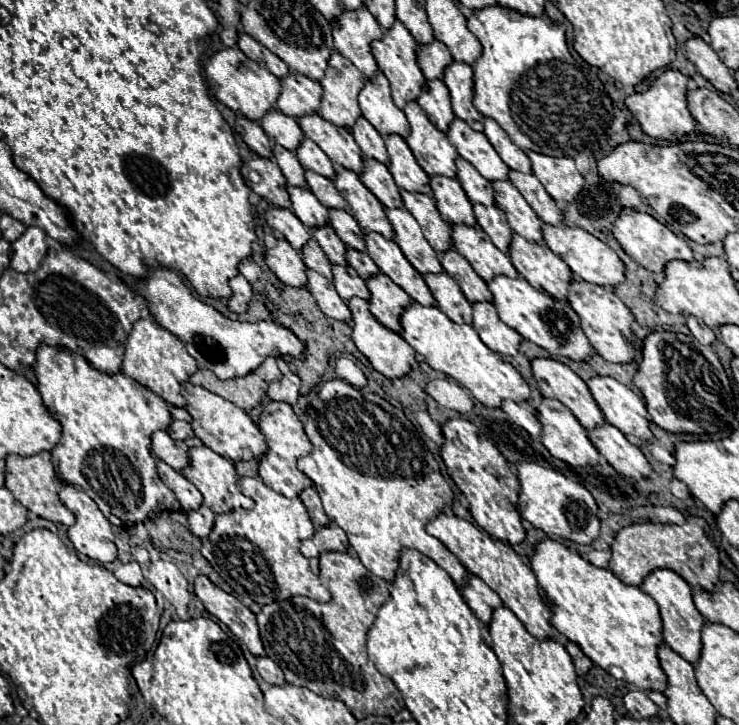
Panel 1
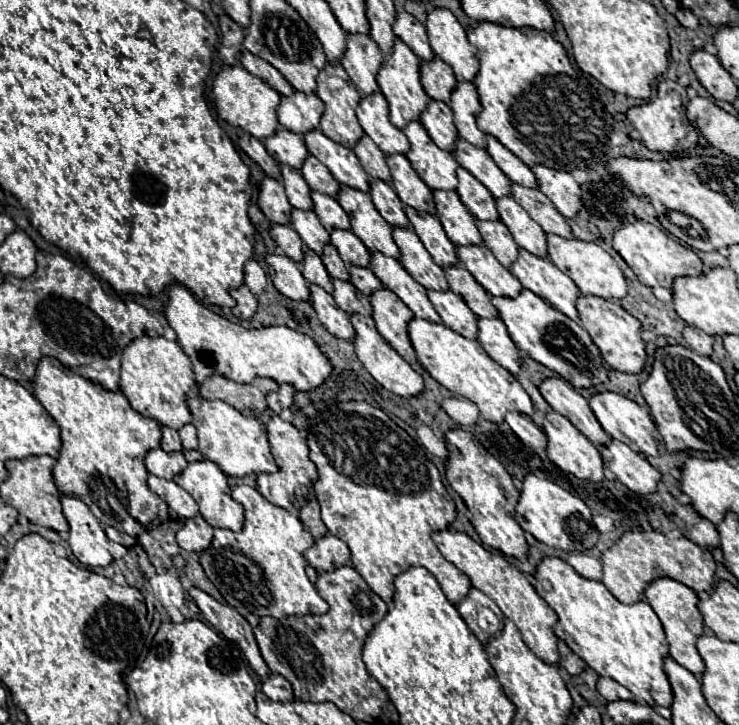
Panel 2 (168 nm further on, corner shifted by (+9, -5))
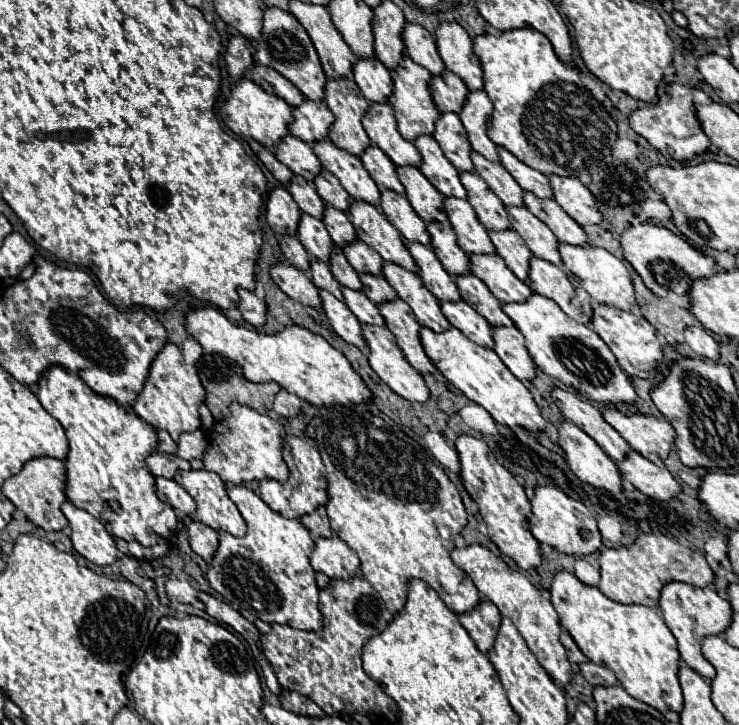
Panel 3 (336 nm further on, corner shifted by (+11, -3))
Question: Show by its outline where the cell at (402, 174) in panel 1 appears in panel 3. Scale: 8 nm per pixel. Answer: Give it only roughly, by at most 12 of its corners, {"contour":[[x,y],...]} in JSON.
{"contour":[[398,166],[398,178],[416,214],[448,222],[444,196],[414,166]]}

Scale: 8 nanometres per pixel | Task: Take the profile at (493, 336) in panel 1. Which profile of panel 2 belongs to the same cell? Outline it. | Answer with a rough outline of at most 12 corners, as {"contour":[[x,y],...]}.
{"contour":[[478,318],[476,342],[500,366],[520,370],[518,348],[500,318]]}

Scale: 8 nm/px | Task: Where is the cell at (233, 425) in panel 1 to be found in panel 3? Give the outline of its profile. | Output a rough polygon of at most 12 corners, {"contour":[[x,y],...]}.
{"contour":[[232,404],[204,468],[226,484],[288,480],[284,426]]}

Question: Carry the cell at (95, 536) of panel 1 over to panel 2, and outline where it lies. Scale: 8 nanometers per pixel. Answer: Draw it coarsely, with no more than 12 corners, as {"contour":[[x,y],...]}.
{"contour":[[62,496],[68,544],[86,566],[108,566],[108,536],[82,500]]}

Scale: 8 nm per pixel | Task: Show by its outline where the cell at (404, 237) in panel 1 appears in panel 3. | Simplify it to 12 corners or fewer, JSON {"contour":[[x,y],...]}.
{"contour":[[410,242],[424,286],[440,302],[460,300],[432,248]]}

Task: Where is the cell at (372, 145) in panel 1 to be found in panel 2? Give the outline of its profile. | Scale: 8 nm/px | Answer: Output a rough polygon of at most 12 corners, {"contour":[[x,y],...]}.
{"contour":[[364,134],[354,146],[362,168],[390,184],[384,152]]}

